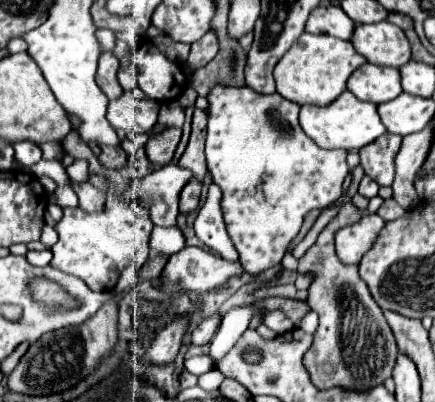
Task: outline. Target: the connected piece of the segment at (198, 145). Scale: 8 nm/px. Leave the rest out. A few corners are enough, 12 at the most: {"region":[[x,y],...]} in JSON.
{"region":[[194,110],[190,142],[178,160],[200,182],[206,176],[206,114]]}

